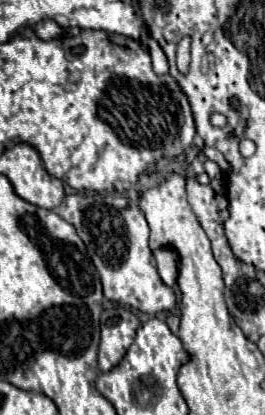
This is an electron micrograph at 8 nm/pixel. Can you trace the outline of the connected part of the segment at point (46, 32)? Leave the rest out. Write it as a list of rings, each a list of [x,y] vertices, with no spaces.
[[[41,20],[35,26],[35,32],[37,32],[37,36],[41,36],[41,40],[51,40],[53,36],[61,36],[63,28],[53,20]]]

